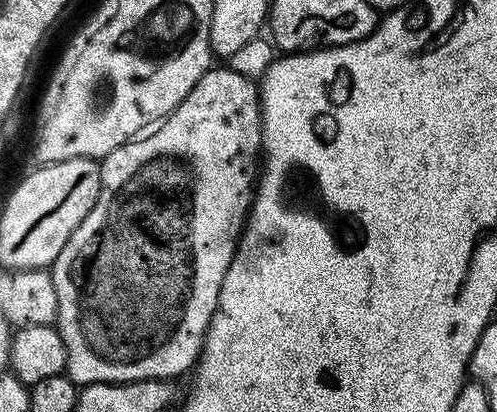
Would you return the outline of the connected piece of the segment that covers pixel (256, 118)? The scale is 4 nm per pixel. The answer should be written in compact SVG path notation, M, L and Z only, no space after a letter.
M212 68L197 80L197 84L185 96L182 104L167 118L154 127L152 132L118 146L107 157L102 159L99 168L101 188L97 200L88 215L80 222L80 226L68 238L68 242L56 256L50 267L53 288L57 288L57 329L65 344L67 353L68 378L76 387L97 384L98 382L136 382L137 380L175 380L178 374L192 369L199 361L203 350L203 342L207 339L207 329L211 317L215 314L217 300L221 292L221 284L225 280L225 272L239 247L239 237L247 214L251 210L251 199L255 193L257 171L261 166L261 151L263 149L263 107L261 94L243 74L235 70L218 70Z

